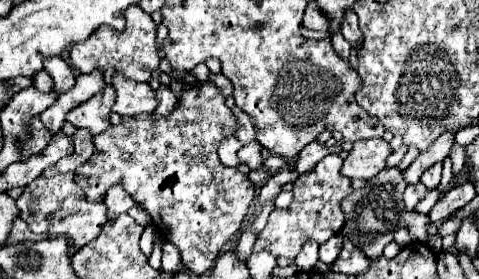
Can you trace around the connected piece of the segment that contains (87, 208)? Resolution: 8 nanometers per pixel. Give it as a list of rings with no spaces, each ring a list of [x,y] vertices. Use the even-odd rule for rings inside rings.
[[[79,128],[73,136],[75,152],[71,156],[65,156],[51,168],[47,168],[39,178],[35,178],[31,184],[25,186],[23,194],[17,198],[21,218],[27,222],[29,230],[35,234],[47,234],[49,238],[69,238],[73,240],[75,248],[83,248],[91,240],[95,240],[103,228],[103,222],[107,222],[107,208],[105,204],[93,204],[83,200],[83,192],[79,192],[79,184],[75,184],[75,170],[83,162],[91,158],[95,152],[93,138],[87,132],[87,128]]]

